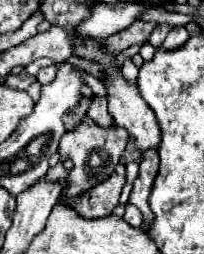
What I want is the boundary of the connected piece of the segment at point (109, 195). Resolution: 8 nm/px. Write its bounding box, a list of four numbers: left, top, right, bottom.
[75,163,125,219]

